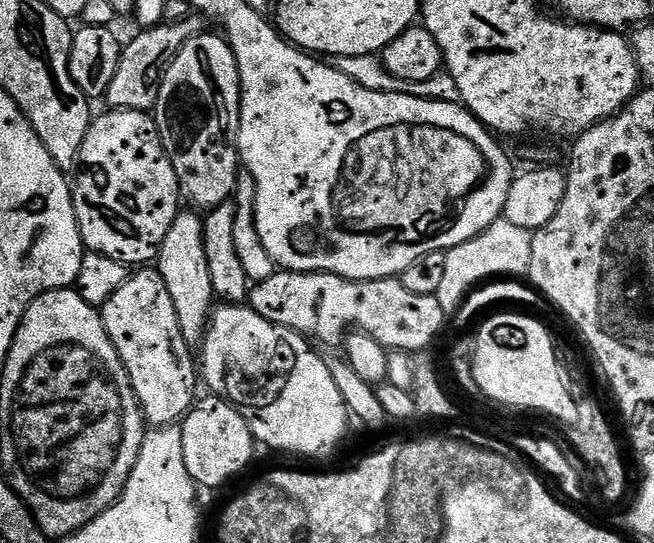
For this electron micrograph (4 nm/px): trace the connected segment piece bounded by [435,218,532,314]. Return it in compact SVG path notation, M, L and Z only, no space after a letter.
M503 218L495 220L484 232L479 232L468 242L462 242L457 248L448 249L446 271L442 277L442 286L438 286L436 291L436 301L446 314L452 314L481 282L488 282L493 278L527 277L531 245L532 232L529 229L514 226L514 222Z

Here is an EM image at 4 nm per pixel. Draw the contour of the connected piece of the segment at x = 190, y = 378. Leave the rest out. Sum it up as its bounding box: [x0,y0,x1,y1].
[102,266,198,426]

